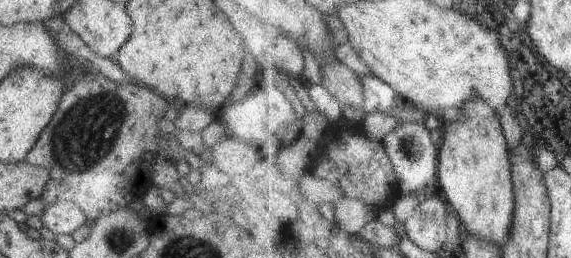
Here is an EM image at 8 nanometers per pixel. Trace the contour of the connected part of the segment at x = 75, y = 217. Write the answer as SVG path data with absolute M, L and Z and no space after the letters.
M61 201L48 205L41 215L42 225L54 234L71 235L87 221L85 212L73 202Z

